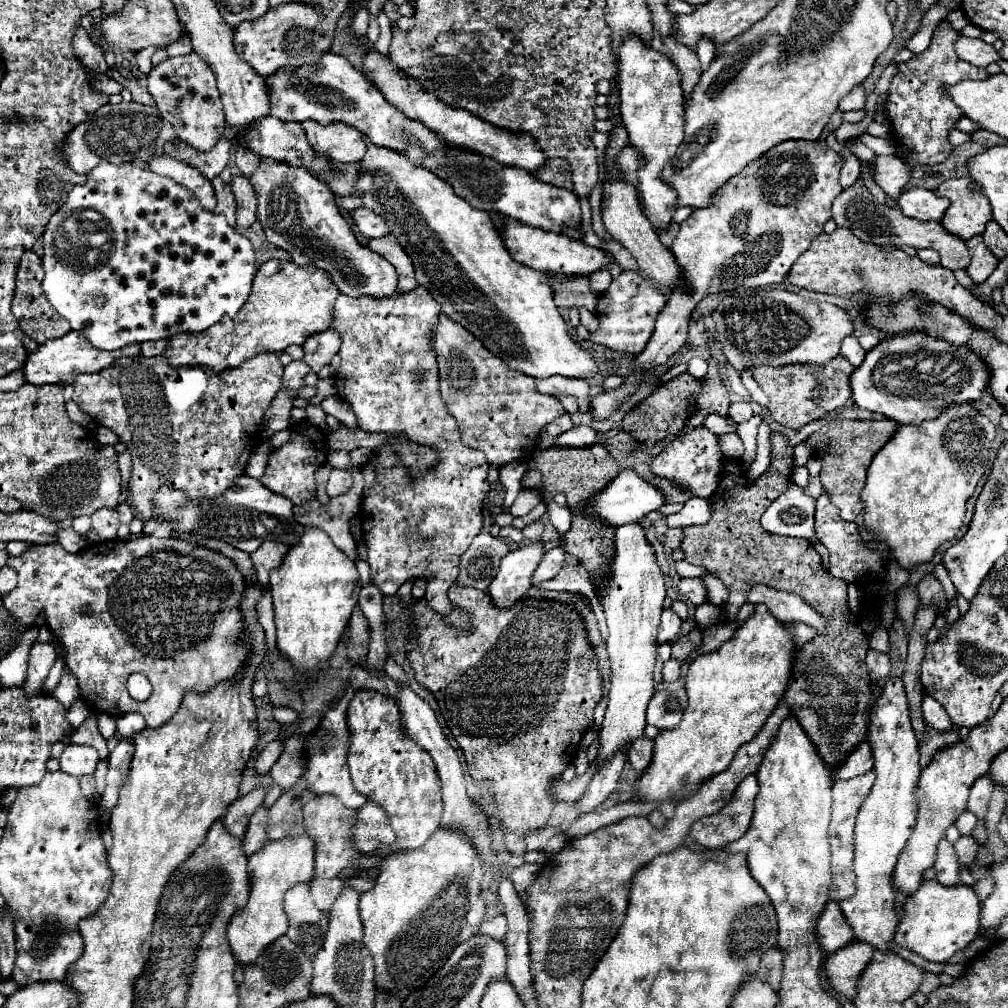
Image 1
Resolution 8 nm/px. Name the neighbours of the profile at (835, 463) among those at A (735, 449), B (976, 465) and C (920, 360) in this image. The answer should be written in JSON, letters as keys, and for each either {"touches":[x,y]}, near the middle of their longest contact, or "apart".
{"A":"apart","B":{"touches":[869,466]},"C":{"touches":[893,420]}}

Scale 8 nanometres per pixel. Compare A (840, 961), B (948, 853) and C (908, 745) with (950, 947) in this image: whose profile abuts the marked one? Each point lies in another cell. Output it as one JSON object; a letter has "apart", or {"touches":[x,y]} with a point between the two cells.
{"A":"apart","B":{"touches":[946,884]},"C":{"touches":[896,929]}}

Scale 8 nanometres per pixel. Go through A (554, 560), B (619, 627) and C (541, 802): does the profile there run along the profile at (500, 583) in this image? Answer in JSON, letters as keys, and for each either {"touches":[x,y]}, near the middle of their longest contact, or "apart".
{"A":{"touches":[536,568]},"B":"apart","C":{"touches":[499,607]}}

